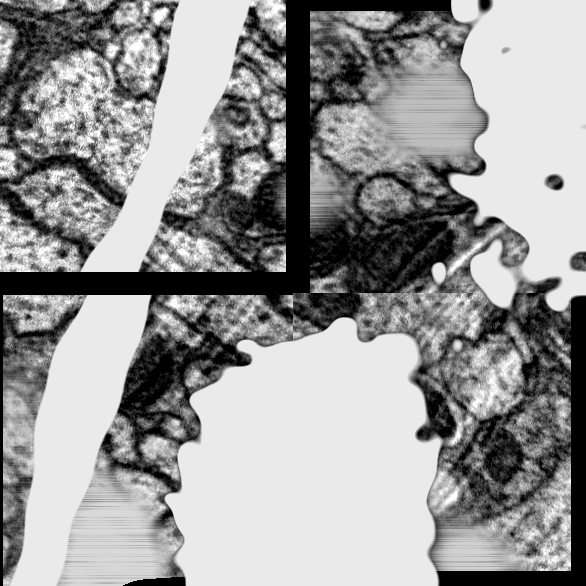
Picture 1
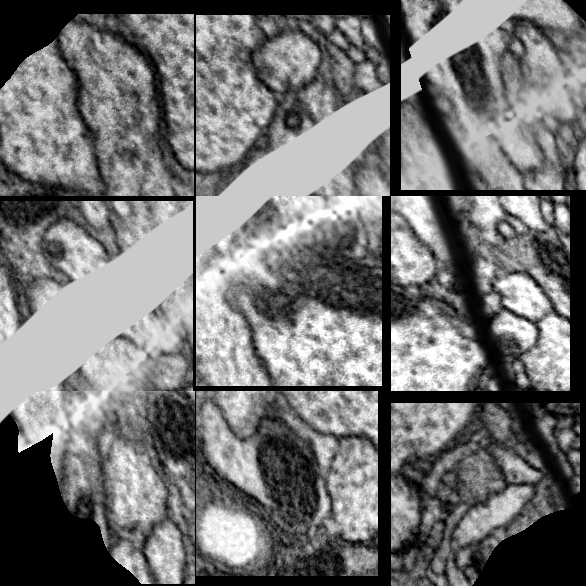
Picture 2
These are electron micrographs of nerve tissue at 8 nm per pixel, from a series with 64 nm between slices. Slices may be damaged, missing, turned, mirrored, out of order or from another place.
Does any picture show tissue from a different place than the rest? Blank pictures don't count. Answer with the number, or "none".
none

